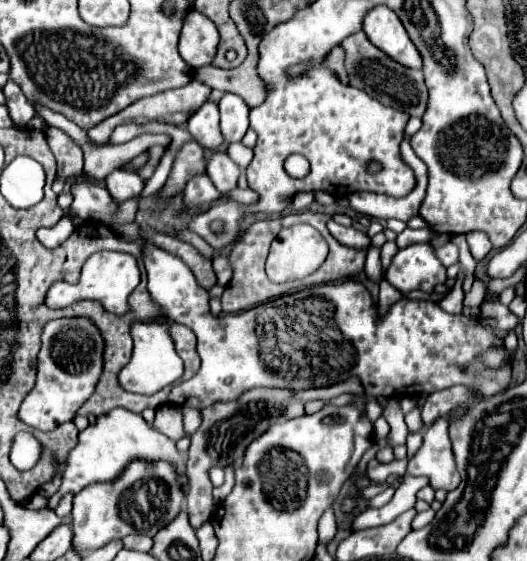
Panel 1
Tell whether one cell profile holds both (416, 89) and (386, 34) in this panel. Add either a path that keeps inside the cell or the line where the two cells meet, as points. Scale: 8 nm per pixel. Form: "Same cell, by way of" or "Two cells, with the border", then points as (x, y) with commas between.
Two cells, with the border (362, 30), (367, 34), (371, 43), (374, 43), (375, 47), (390, 55), (390, 59), (402, 63), (406, 68), (422, 70)

